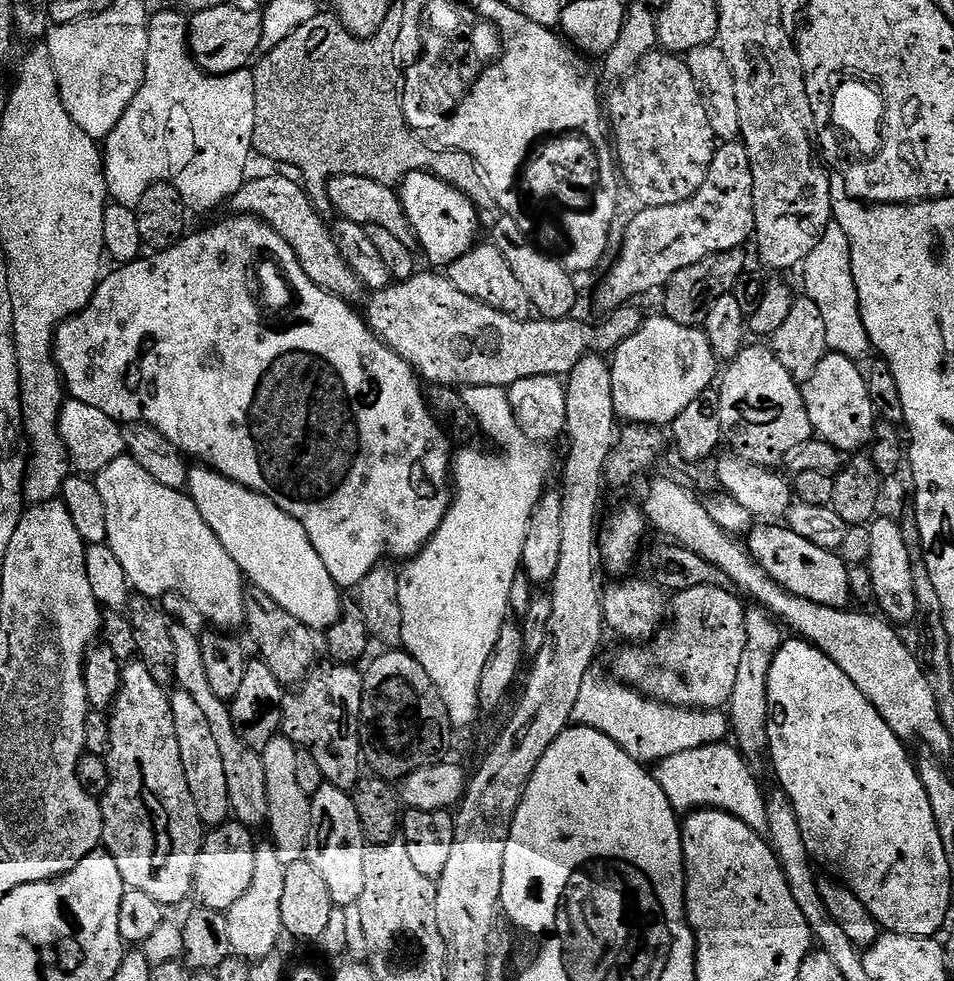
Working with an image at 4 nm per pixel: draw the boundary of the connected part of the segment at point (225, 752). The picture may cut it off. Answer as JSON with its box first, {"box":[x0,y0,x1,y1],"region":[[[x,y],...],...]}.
{"box":[171,623,268,830],"region":[[[173,623],[171,625],[172,668],[176,671],[176,680],[179,691],[188,692],[190,698],[204,713],[210,722],[210,731],[214,733],[214,739],[218,751],[222,754],[222,766],[226,770],[226,790],[228,801],[232,807],[231,815],[235,823],[245,824],[253,830],[258,826],[267,825],[268,799],[266,798],[266,766],[263,755],[252,749],[239,737],[238,730],[231,721],[229,705],[210,690],[209,680],[206,678],[205,667],[202,664],[202,650],[200,649],[200,636],[192,633],[190,629]]]}

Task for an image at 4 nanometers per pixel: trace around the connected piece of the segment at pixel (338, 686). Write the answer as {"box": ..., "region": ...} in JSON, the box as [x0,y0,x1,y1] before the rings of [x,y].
{"box":[280,664,364,793],"region":[[[322,664],[313,667],[307,680],[293,691],[296,693],[283,701],[280,732],[297,749],[304,749],[314,756],[324,775],[324,783],[351,793],[362,779],[360,711],[364,677],[361,669],[351,664]]]}

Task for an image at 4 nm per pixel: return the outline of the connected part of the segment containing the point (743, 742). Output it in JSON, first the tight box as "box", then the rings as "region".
{"box":[726,606,786,756],"region":[[[759,606],[745,611],[746,650],[742,650],[742,662],[738,662],[738,682],[734,682],[734,694],[727,705],[726,712],[731,719],[730,732],[736,744],[748,756],[765,755],[768,746],[768,675],[770,666],[778,654],[786,636],[781,625]]]}

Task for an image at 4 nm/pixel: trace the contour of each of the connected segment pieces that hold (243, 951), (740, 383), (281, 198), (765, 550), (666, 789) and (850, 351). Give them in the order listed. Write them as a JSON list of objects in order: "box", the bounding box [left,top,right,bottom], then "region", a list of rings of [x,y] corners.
[{"box":[224,842,286,962],"region":[[[270,842],[255,845],[254,854],[254,882],[250,882],[250,890],[234,902],[224,913],[229,946],[231,951],[240,959],[255,962],[266,958],[266,954],[277,951],[276,944],[282,937],[282,889],[286,887],[284,877],[285,865],[280,858],[275,846]]]},{"box":[718,346,813,469],"region":[[[745,346],[725,368],[728,369],[725,372],[723,369],[721,384],[718,384],[722,422],[720,435],[735,455],[752,464],[775,469],[787,461],[794,446],[813,439],[810,414],[806,414],[801,385],[782,366],[771,347]]]},{"box":[231,176,362,302],"region":[[[260,176],[257,180],[249,179],[238,190],[238,194],[232,196],[231,211],[236,214],[255,216],[257,220],[270,225],[286,240],[290,250],[294,250],[310,282],[314,282],[332,296],[356,302],[360,292],[362,293],[361,280],[343,260],[335,238],[332,237],[331,227],[326,223],[325,217],[313,208],[311,195],[306,191],[305,185],[299,179],[296,180],[291,180],[288,176]]]},{"box":[746,522,850,609],"region":[[[764,522],[752,529],[746,536],[746,547],[752,557],[790,594],[818,602],[818,606],[847,609],[850,603],[848,567],[836,552],[827,552],[824,548],[798,538],[780,522]]]},{"box":[654,742,768,834],"region":[[[728,742],[714,745],[701,746],[696,750],[683,751],[682,754],[671,755],[670,758],[657,763],[654,775],[658,786],[662,786],[662,794],[670,798],[670,806],[674,806],[677,814],[687,814],[693,810],[705,808],[718,808],[720,811],[746,822],[750,830],[764,834],[768,831],[768,801],[765,789],[760,789],[752,768],[740,757],[736,748],[731,748]]]},{"box":[803,222,873,362],"region":[[[835,222],[826,226],[822,238],[818,238],[818,246],[814,246],[814,250],[810,250],[810,254],[804,259],[803,272],[805,288],[803,291],[818,306],[822,312],[823,323],[826,325],[827,351],[837,352],[857,362],[864,362],[868,352],[873,351],[873,346],[862,322],[858,290],[854,286],[850,238],[846,238],[846,230],[842,230],[842,226]]]}]

